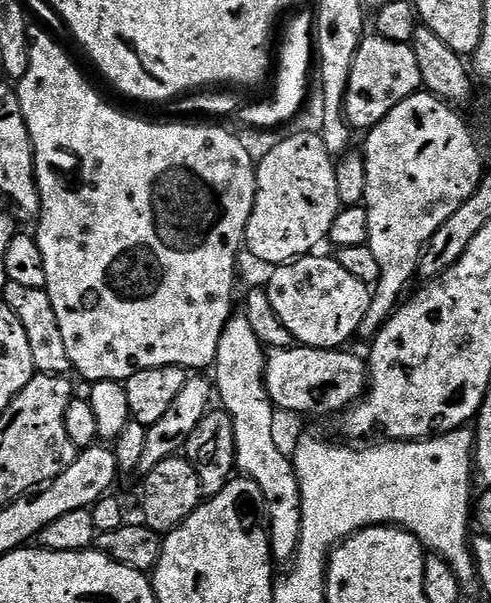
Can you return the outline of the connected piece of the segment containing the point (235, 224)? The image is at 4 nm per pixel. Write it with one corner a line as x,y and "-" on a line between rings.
38,29
31,32
29,73
18,80
17,90
35,154
35,180
39,186
37,238
41,257
45,257
45,290
49,301
53,301
53,311
57,313
72,368
76,372
79,370
80,377
87,379
88,384
126,381
133,377
133,373
141,373
141,369
154,367
210,368
217,357
217,345
225,325
233,314
231,302
235,299
235,262
239,259
239,250
244,250
249,217
255,204
257,163
254,158
251,160
246,145
233,132
223,127
210,127
207,121
150,123
147,119
134,119
110,107
91,88
90,81
79,72
78,65
45,32

